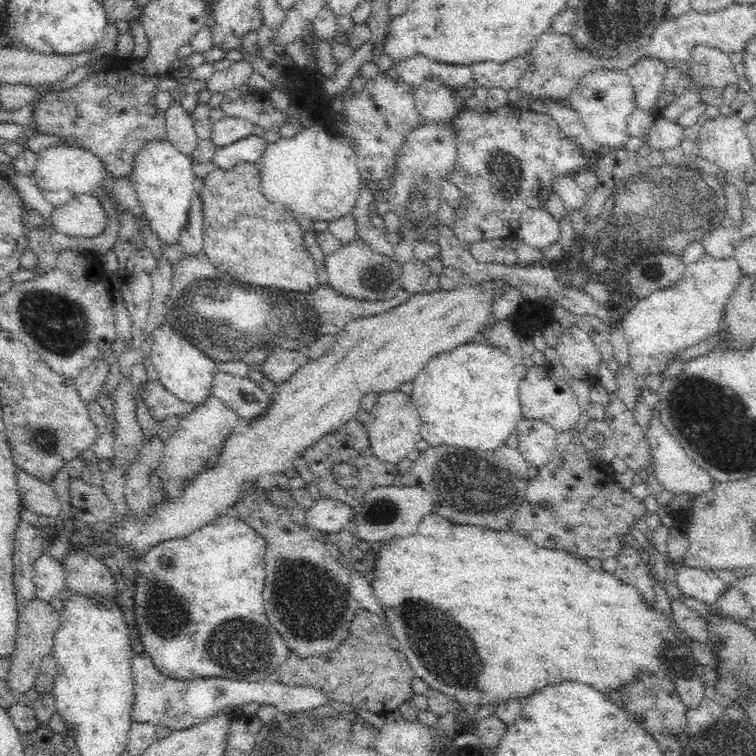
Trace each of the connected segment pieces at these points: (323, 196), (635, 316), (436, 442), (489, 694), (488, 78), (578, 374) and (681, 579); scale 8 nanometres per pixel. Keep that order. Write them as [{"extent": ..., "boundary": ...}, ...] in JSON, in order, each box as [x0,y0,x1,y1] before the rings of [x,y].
[{"extent":[261,122,363,221],"boundary":[[[323,122],[302,128],[290,138],[268,143],[261,158],[261,191],[269,203],[311,221],[338,220],[352,213],[363,181],[353,147]]]},{"extent":[619,252,743,380],"boundary":[[[704,252],[696,262],[685,265],[682,279],[673,287],[640,299],[619,323],[628,345],[629,367],[636,378],[642,380],[651,374],[662,375],[678,351],[717,334],[724,320],[726,304],[743,278],[733,257],[722,260]]]},{"extent":[411,341,524,452],"boundary":[[[479,341],[461,344],[433,356],[412,381],[411,398],[421,420],[421,438],[430,447],[450,445],[492,452],[504,445],[508,436],[516,432],[518,421],[524,418],[519,400],[520,378],[514,373],[516,365],[513,358],[501,348]]]},{"extent":[374,513,706,709],"boundary":[[[428,513],[422,517],[420,528],[414,536],[393,536],[386,539],[384,548],[378,552],[376,562],[374,562],[374,594],[381,604],[387,618],[389,635],[394,636],[399,642],[399,650],[404,653],[408,664],[416,673],[416,677],[420,677],[427,682],[431,689],[436,689],[444,695],[450,697],[453,701],[458,701],[463,705],[475,704],[479,706],[494,705],[505,701],[504,698],[524,698],[528,694],[532,694],[534,690],[552,684],[552,682],[560,682],[560,680],[576,680],[582,684],[590,684],[592,688],[598,688],[600,692],[606,690],[618,690],[624,684],[628,684],[630,680],[636,678],[638,670],[650,670],[656,675],[663,675],[668,667],[676,668],[674,671],[668,670],[676,691],[686,705],[687,709],[697,707],[704,698],[703,692],[706,689],[702,679],[695,675],[690,668],[690,664],[694,663],[692,657],[682,657],[679,659],[671,658],[666,661],[662,656],[658,656],[660,648],[664,646],[664,642],[670,641],[670,646],[678,645],[679,639],[676,637],[673,629],[678,626],[671,624],[671,619],[656,609],[648,606],[638,591],[630,584],[622,582],[616,574],[610,574],[603,569],[592,568],[585,560],[570,554],[566,551],[538,547],[536,544],[530,543],[526,537],[516,535],[512,530],[496,531],[478,526],[462,526],[462,524],[454,524],[454,521],[448,518],[442,518],[436,513]]]},{"extent":[471,56,530,90],"boundary":[[[518,56],[503,64],[478,62],[471,65],[476,84],[486,89],[500,87],[504,90],[517,87],[518,79],[530,70],[527,56]]]},{"extent":[555,325,601,380],"boundary":[[[575,325],[564,329],[555,349],[560,364],[570,371],[571,378],[576,380],[595,378],[601,356],[596,344],[584,330],[578,329]]]},{"extent":[677,566,731,604],"boundary":[[[677,566],[677,588],[685,596],[703,600],[706,604],[715,604],[717,600],[731,587],[713,571],[708,569]]]}]

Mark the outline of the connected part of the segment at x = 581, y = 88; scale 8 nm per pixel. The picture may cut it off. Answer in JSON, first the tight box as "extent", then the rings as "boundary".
{"extent":[568,69,636,149],"boundary":[[[595,69],[582,75],[569,92],[568,99],[591,139],[602,149],[622,147],[630,137],[626,124],[636,109],[636,95],[625,70]]]}

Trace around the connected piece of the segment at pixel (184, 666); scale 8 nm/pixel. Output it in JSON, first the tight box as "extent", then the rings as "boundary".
{"extent":[136,514,288,682],"boundary":[[[221,514],[186,538],[156,544],[139,556],[136,566],[136,626],[154,666],[175,679],[222,677],[256,682],[277,673],[288,656],[287,644],[266,618],[262,604],[264,540],[239,518]]]}

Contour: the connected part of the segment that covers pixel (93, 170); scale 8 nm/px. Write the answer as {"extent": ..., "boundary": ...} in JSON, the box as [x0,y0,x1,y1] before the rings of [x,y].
{"extent":[33,145,104,207],"boundary":[[[53,145],[37,153],[33,181],[44,198],[54,207],[62,206],[76,195],[92,194],[104,180],[104,163],[100,157],[78,145]]]}

